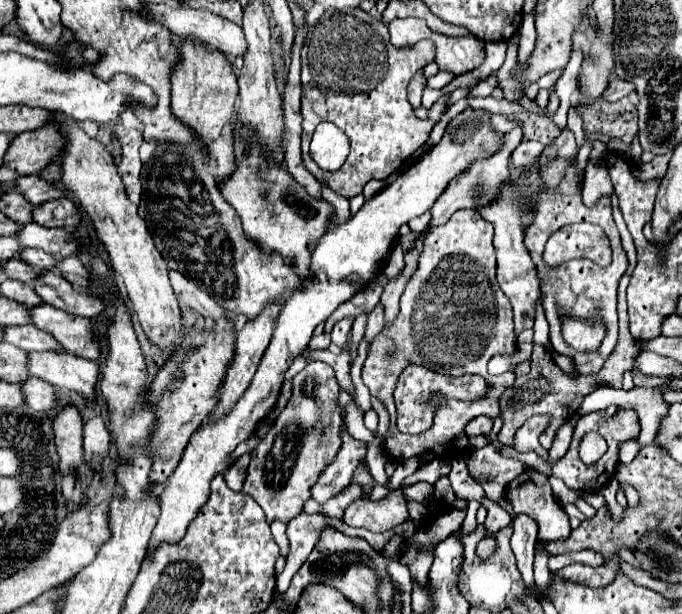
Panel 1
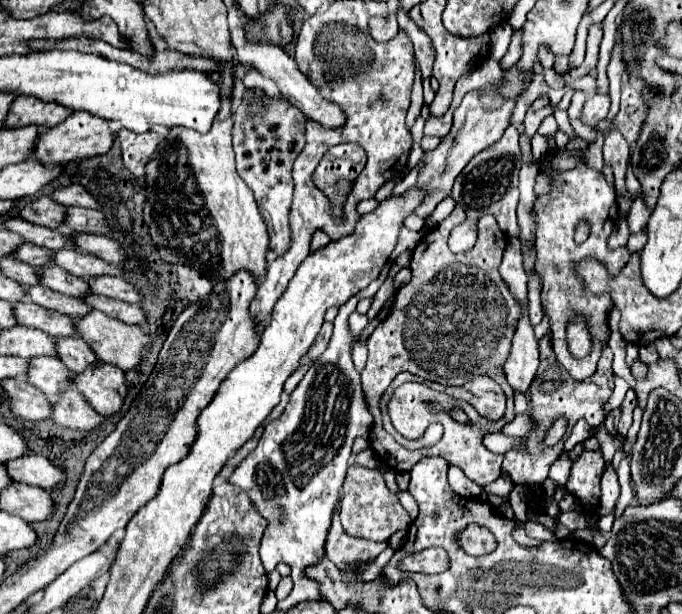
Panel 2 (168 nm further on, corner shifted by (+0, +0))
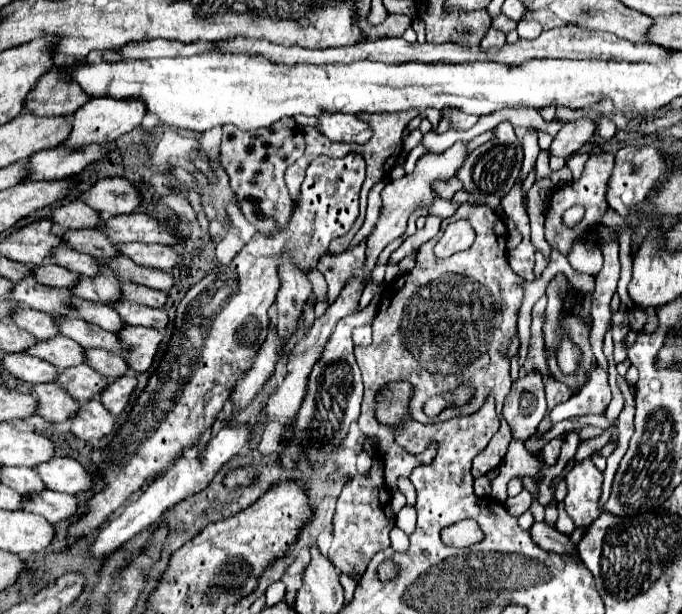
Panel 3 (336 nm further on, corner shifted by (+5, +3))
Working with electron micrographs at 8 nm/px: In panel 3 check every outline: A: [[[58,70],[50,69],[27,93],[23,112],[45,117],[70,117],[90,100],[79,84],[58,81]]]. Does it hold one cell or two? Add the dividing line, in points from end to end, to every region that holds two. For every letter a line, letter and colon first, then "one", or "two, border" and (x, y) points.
A: one

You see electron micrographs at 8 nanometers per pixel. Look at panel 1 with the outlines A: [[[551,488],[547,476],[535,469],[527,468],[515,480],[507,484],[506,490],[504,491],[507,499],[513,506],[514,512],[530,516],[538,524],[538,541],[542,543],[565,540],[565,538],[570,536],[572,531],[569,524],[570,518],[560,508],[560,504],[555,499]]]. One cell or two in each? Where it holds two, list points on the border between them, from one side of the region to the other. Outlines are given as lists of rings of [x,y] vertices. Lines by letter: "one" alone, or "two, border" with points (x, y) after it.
A: one

